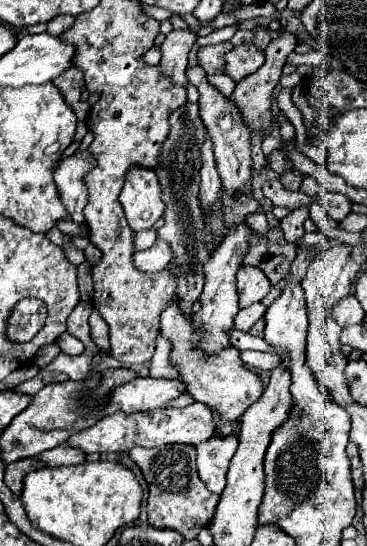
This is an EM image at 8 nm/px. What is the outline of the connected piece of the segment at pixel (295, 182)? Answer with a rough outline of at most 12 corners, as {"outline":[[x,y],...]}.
{"outline":[[292,169],[280,176],[283,186],[299,191],[302,174]]}

